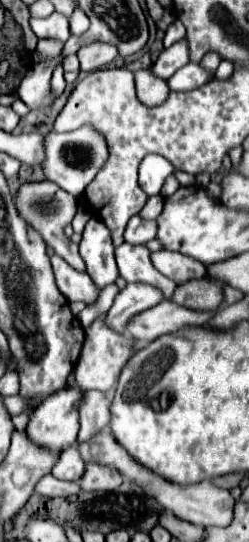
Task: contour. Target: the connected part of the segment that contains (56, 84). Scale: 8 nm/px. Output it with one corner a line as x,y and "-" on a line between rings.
58,65
58,67
54,69
54,73
52,73
52,81
50,81
50,83
52,83
52,93
54,93
56,97
60,97
62,91
64,91
64,87
66,87
62,65

